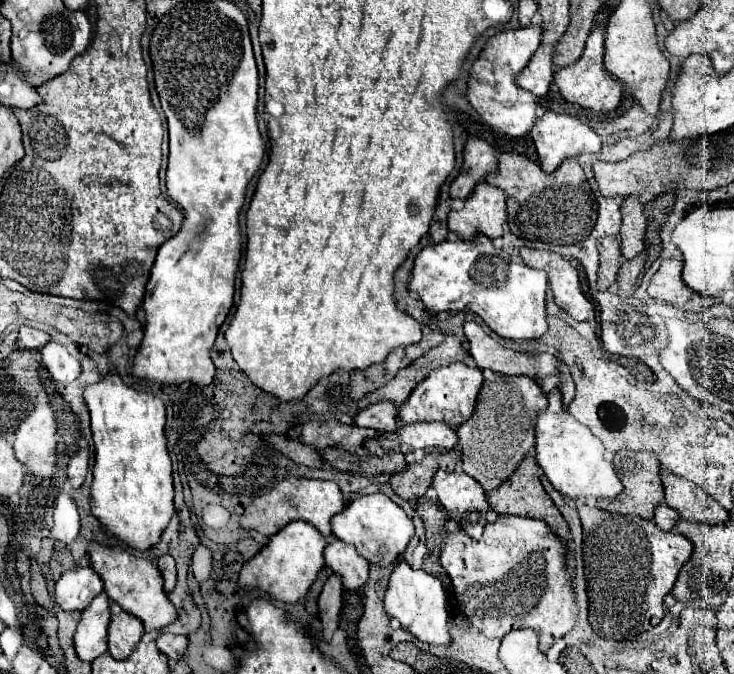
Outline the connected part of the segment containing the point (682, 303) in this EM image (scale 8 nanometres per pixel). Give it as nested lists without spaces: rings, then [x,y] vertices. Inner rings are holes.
[[[680,258],[664,260],[662,266],[658,268],[658,272],[652,276],[652,282],[648,286],[648,294],[652,298],[660,298],[660,300],[684,310],[684,312],[694,312],[694,314],[706,312],[716,300],[694,294],[694,290],[686,288],[680,272],[682,272]]]

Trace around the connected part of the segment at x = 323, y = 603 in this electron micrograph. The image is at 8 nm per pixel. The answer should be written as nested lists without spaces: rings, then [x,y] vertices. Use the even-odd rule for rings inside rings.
[[[332,574],[326,580],[324,590],[318,598],[318,614],[322,620],[322,632],[326,642],[330,642],[330,634],[334,634],[334,630],[338,628],[340,608],[342,608],[342,582],[338,574]]]

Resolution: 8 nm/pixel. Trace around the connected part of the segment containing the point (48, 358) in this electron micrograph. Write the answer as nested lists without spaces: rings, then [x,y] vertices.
[[[48,342],[42,350],[42,362],[56,382],[68,384],[80,376],[80,362],[60,342]]]

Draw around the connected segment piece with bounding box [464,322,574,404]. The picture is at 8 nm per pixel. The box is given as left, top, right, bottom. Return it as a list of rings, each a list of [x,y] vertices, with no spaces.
[[[466,322],[464,324],[464,334],[470,340],[470,356],[476,360],[478,368],[490,368],[494,372],[506,374],[506,376],[530,376],[530,378],[540,378],[536,380],[538,386],[544,392],[550,392],[552,388],[558,388],[564,396],[564,404],[570,404],[574,398],[574,384],[572,384],[572,376],[566,364],[558,362],[554,356],[550,354],[522,354],[522,352],[512,352],[510,348],[504,348],[502,344],[498,344],[492,336],[488,336],[476,322]]]

